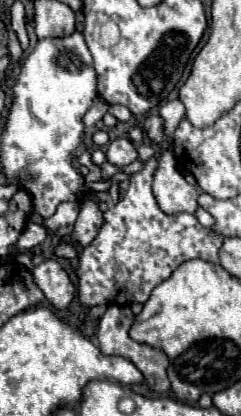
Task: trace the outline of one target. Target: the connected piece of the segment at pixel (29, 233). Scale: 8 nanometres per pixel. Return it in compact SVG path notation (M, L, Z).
M32 224L32 226L24 226L24 230L22 230L16 246L18 246L22 252L28 252L30 248L38 246L38 244L44 242L44 240L46 240L46 228Z

